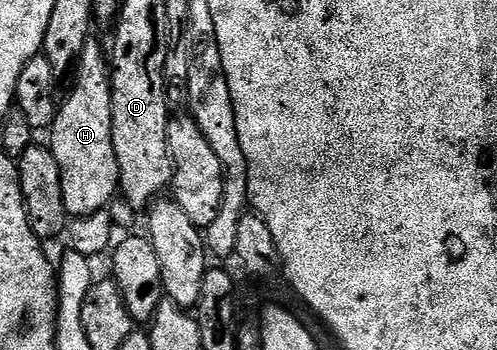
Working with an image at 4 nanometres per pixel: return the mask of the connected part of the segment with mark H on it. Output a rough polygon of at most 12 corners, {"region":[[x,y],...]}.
{"region":[[96,41],[75,64],[50,146],[69,216],[120,189],[110,59]]}

